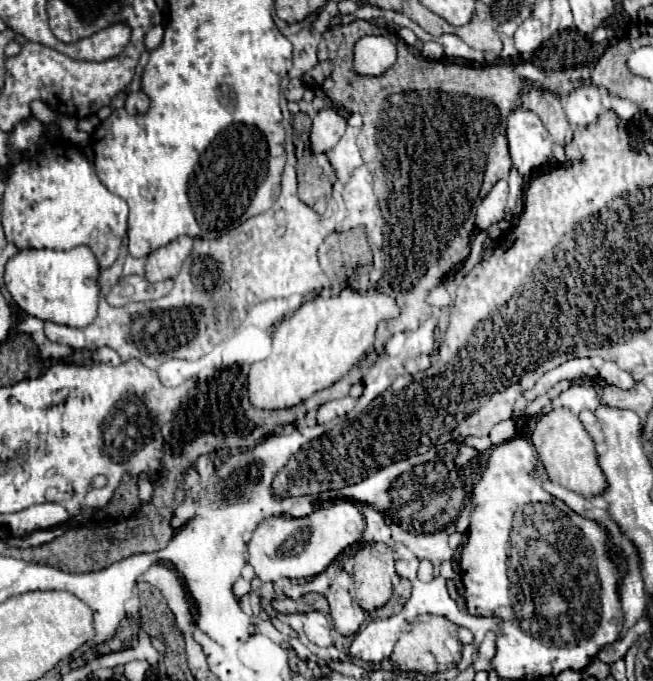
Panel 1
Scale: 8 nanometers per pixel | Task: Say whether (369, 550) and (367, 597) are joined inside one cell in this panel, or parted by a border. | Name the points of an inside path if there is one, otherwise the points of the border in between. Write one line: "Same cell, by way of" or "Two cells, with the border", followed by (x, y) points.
Same cell, by way of (368, 573)

